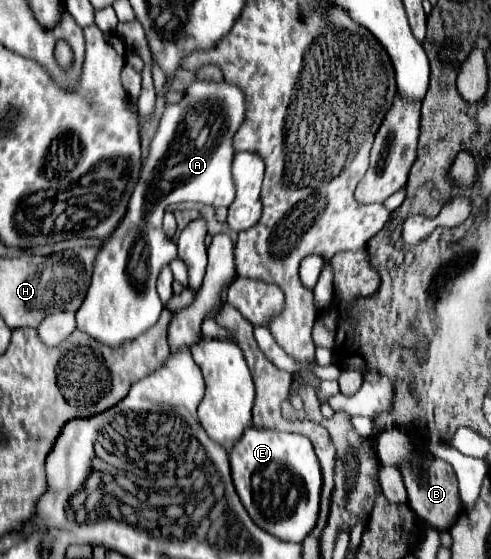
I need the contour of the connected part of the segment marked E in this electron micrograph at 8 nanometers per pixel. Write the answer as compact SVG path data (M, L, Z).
M249 426L233 444L229 460L233 484L253 522L279 540L303 542L317 524L323 486L321 466L311 440L303 434Z

